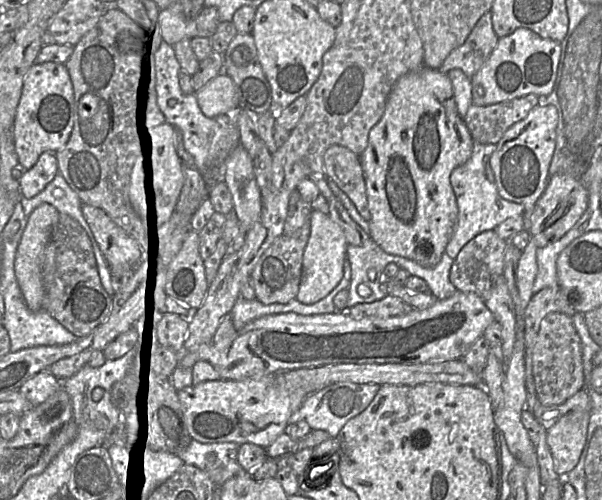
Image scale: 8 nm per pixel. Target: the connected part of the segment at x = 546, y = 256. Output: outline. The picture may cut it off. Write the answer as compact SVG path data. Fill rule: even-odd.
M581 218L559 240L536 250L537 274L532 288L534 294L544 288L559 287L556 267L557 259L560 253L573 241L570 237L575 234L574 228L580 222Z

